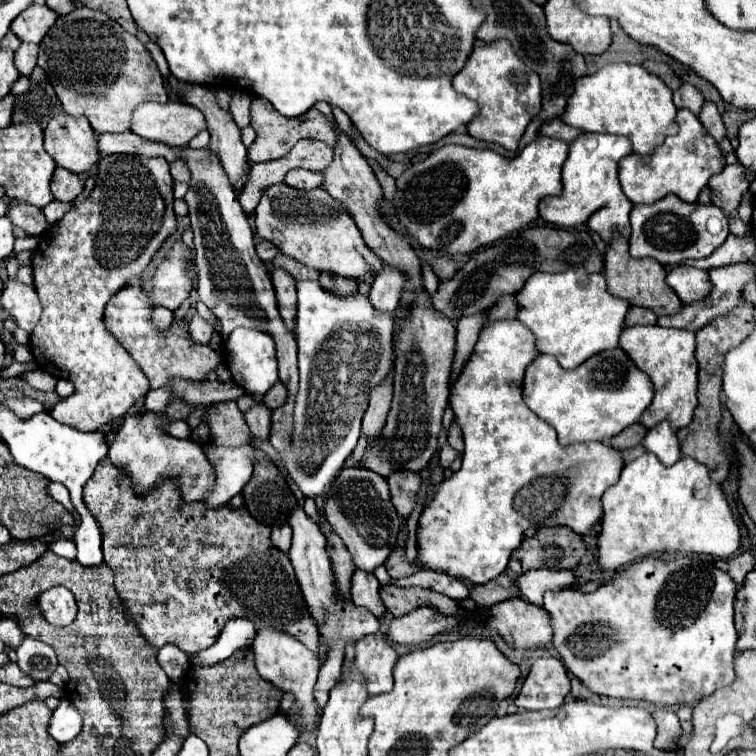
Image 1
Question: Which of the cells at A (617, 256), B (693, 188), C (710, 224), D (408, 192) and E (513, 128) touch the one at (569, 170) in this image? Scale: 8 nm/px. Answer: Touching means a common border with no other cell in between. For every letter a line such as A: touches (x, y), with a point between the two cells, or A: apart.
A: touches (619, 235)
B: touches (619, 180)
C: touches (630, 222)
D: touches (561, 183)
E: apart

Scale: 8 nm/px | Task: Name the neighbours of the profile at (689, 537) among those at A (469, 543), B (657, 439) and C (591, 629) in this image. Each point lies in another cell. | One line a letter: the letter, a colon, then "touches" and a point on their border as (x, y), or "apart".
A: touches (604, 492)
B: touches (660, 460)
C: touches (662, 557)

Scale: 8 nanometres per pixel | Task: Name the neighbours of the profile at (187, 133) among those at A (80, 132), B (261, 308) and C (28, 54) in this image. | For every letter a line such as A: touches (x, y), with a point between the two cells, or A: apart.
A: apart
B: touches (156, 140)
C: apart

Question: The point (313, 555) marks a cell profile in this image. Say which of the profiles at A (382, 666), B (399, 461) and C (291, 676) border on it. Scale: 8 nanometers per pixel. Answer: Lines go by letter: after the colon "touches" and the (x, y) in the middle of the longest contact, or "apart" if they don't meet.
A: touches (368, 634)
B: apart
C: touches (313, 688)

